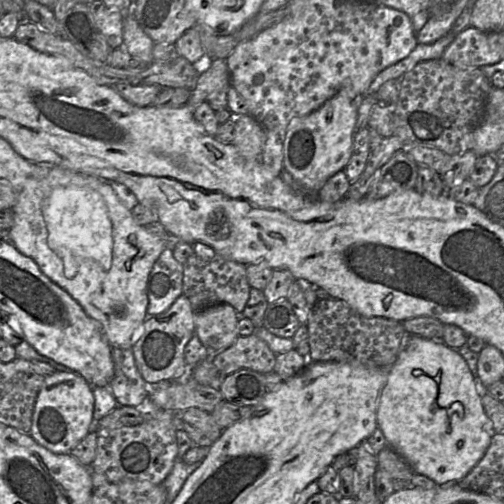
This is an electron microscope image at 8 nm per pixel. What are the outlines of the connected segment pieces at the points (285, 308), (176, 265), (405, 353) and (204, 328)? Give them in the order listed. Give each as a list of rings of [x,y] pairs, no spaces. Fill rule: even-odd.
[[[287,299],[268,304],[263,318],[263,327],[273,335],[292,339],[300,325]]]
[[[165,248],[153,265],[147,282],[148,316],[166,311],[183,293],[183,265]]]
[[[417,335],[408,337],[406,345],[399,352],[389,371],[380,393],[376,421],[377,427],[383,432],[387,441],[387,446],[391,447],[410,466],[414,473],[430,478],[440,487],[447,487],[459,483],[483,458],[490,445],[491,438],[496,434],[490,420],[485,415],[481,397],[476,390],[475,379],[466,361],[459,355],[457,350],[449,348],[443,341],[431,340]]]
[[[229,304],[212,305],[195,313],[195,334],[211,353],[224,351],[239,337],[239,318]]]

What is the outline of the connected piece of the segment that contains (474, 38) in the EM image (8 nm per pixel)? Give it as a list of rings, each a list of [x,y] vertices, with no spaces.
[[[468,27],[455,36],[441,58],[460,69],[492,65],[503,59],[498,52],[498,39],[499,33],[484,32],[474,27]]]

